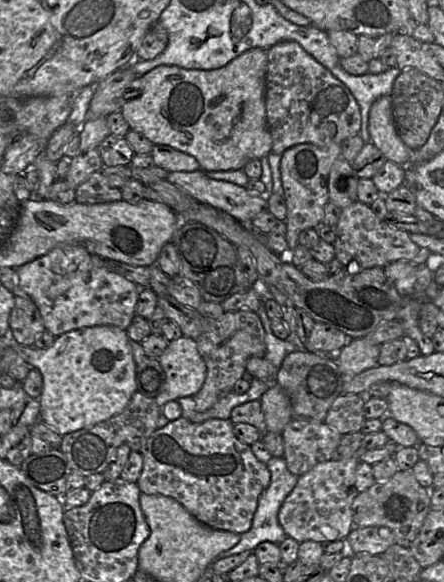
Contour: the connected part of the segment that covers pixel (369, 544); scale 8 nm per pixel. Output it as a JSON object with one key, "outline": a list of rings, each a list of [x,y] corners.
{"outline":[[[353,527],[346,537],[346,556],[351,558],[361,552],[381,555],[393,544],[395,544],[394,534],[387,527]]]}

